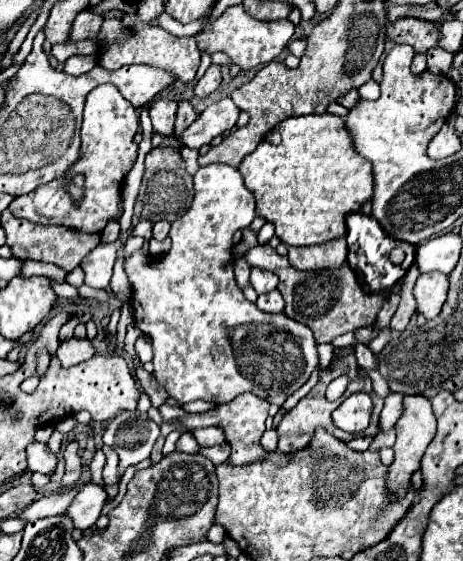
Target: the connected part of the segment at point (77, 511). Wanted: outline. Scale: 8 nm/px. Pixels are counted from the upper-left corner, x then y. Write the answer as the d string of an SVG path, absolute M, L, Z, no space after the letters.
M87 483L73 499L71 507L67 509L67 515L75 521L77 529L87 531L99 519L105 503L107 503L105 487L97 485L97 483Z

